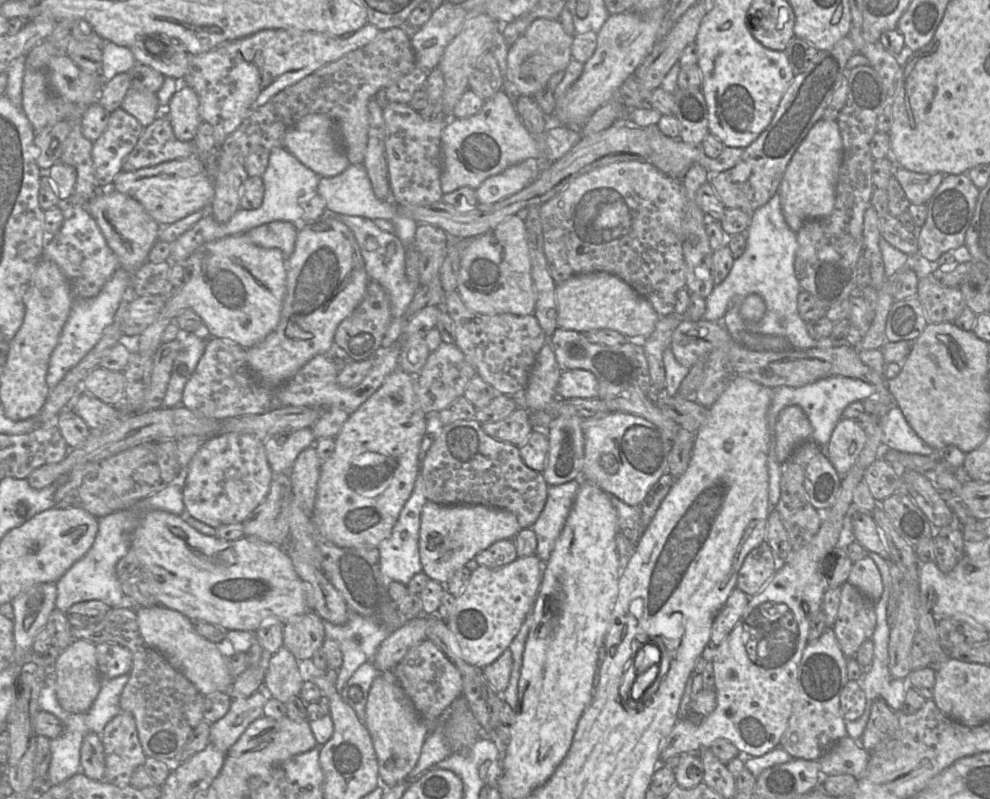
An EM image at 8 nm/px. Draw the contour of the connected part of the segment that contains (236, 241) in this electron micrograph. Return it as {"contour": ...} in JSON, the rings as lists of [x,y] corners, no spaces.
{"contour":[[[245,234],[231,235],[203,244],[201,247],[195,250],[186,260],[185,285],[183,286],[181,291],[167,300],[165,306],[163,307],[156,320],[151,325],[149,325],[140,335],[139,352],[141,354],[153,357],[162,343],[162,335],[165,328],[170,323],[175,322],[175,318],[188,309],[196,312],[202,318],[204,324],[209,329],[211,336],[231,340],[245,349],[253,347],[254,345],[261,342],[269,333],[271,333],[279,323],[283,300],[286,293],[286,276],[287,274],[285,269],[285,260],[281,250],[278,248],[260,247],[252,243]]]}

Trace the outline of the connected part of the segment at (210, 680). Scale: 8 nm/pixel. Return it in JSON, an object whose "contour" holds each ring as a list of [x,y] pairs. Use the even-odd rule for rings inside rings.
{"contour":[[[161,605],[138,607],[136,615],[145,643],[161,652],[204,696],[217,691],[229,692],[234,677],[228,670],[223,644],[216,644],[199,635],[192,620],[176,610]]]}

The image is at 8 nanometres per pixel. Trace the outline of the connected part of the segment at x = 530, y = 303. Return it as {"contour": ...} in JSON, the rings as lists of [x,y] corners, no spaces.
{"contour":[[[511,215],[491,232],[473,237],[461,258],[457,291],[465,305],[474,312],[519,316],[534,313],[536,294],[524,220]]]}

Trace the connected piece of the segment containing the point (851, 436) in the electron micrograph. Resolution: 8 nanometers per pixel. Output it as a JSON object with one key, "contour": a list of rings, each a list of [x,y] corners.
{"contour":[[[841,418],[836,424],[825,453],[839,476],[846,475],[865,446],[866,434],[850,418]]]}

